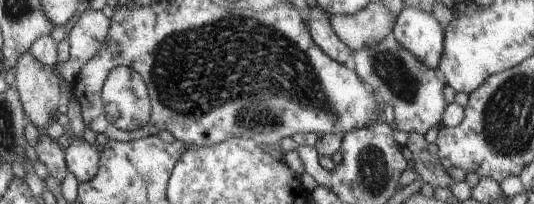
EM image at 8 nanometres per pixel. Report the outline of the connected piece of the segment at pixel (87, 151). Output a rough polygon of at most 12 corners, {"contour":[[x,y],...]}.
{"contour":[[73,136],[65,150],[67,172],[78,182],[95,178],[102,155]]}

